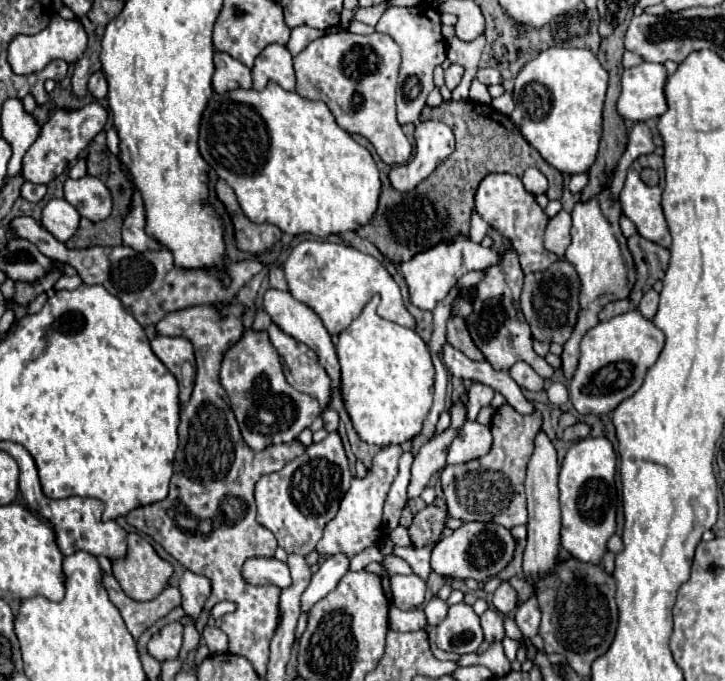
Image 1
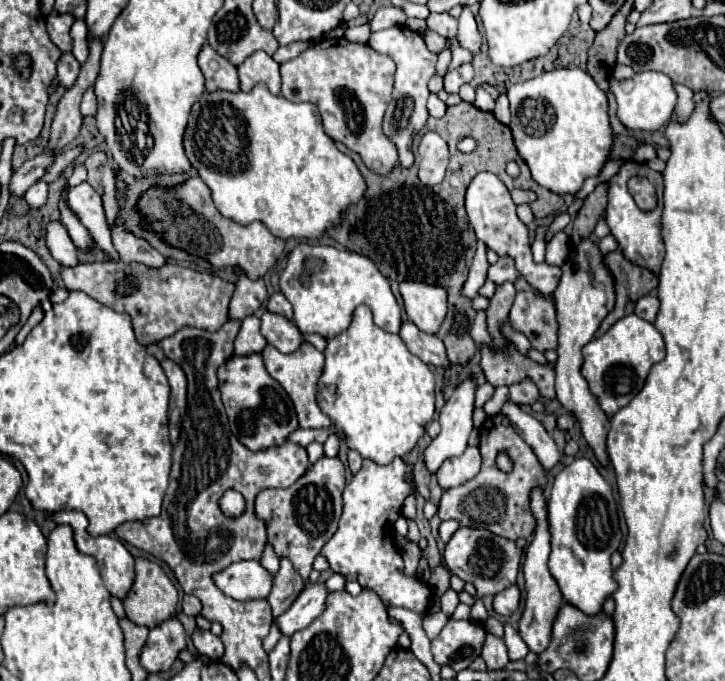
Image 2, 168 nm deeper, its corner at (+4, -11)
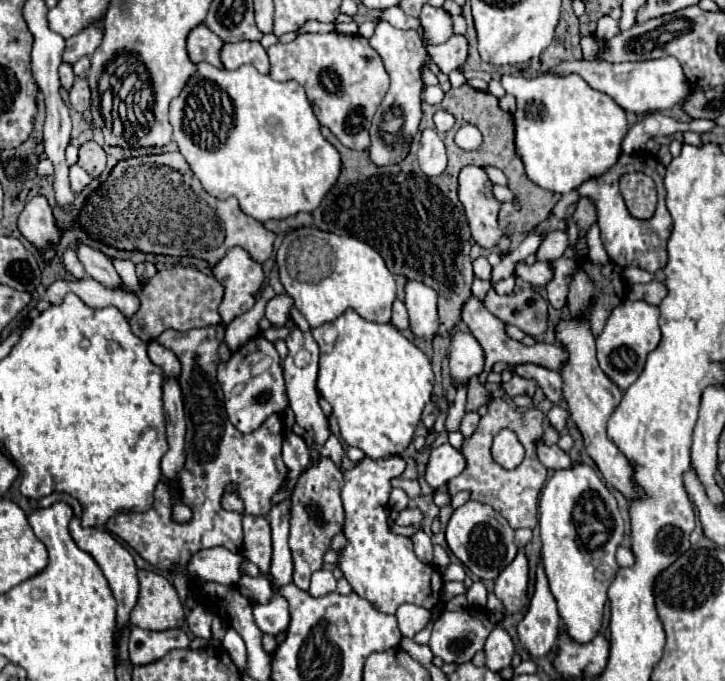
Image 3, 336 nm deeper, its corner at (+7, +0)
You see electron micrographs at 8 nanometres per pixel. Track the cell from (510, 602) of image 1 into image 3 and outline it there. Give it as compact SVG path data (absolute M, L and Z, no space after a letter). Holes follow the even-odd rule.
M520 549L514 561L498 575L494 593L502 601L506 617L526 607L528 603L528 557L524 549Z

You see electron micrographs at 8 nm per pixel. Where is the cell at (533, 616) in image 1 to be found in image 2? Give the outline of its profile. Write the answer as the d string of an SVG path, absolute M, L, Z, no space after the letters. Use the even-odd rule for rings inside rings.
M533 488L531 490L531 512L535 516L535 532L533 532L533 540L527 546L527 558L522 565L525 578L525 596L523 613L519 620L519 634L525 640L525 644L529 646L531 652L539 654L549 646L549 638L551 638L551 624L555 620L555 614L563 602L563 594L559 592L559 584L557 580L551 576L547 562L549 562L549 542L551 542L551 532L549 532L549 520L547 520L547 500L545 500L545 492L543 488Z

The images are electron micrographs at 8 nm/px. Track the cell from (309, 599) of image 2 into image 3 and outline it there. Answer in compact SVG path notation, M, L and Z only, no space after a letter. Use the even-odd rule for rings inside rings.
M274 595L274 599L268 605L256 603L252 607L254 623L264 635L278 635L288 627L288 601L280 595Z

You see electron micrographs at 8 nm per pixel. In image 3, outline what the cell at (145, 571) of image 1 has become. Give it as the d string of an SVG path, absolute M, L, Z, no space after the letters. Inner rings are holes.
M138 571L138 581L140 595L130 615L132 625L148 631L180 629L184 621L184 609L170 581L152 571Z

